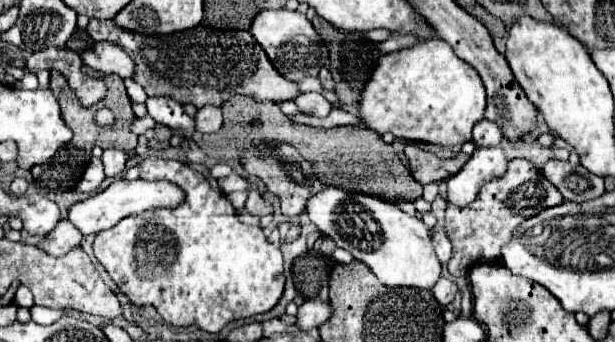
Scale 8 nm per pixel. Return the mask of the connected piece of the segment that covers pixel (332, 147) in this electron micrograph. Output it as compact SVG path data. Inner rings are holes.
M235 95L227 99L223 105L223 117L225 123L217 133L205 135L205 133L193 133L193 141L209 155L221 161L229 159L239 160L239 153L250 149L254 141L277 139L287 141L289 145L295 145L305 161L311 163L313 173L323 185L335 185L347 191L359 191L369 193L375 197L381 197L385 201L397 203L399 199L415 201L421 197L423 187L411 177L409 169L399 161L393 147L383 143L383 139L375 133L371 133L365 127L333 127L333 129L317 129L307 125L297 125L285 119L277 103L273 101L255 101L247 95ZM249 123L259 123L257 129L249 131Z

